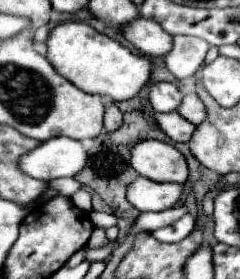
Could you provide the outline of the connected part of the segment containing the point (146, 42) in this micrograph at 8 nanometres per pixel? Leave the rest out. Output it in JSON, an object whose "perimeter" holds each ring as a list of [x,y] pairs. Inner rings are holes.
{"perimeter":[[[134,19],[130,25],[122,29],[122,35],[142,53],[148,57],[166,57],[170,53],[172,37],[160,25],[154,25],[150,19]]]}

